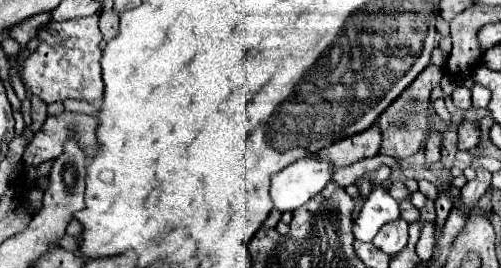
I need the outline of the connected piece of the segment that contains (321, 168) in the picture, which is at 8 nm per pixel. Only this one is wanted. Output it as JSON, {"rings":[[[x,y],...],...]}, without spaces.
{"rings":[[[323,157],[299,159],[271,179],[271,199],[281,213],[305,205],[331,181],[333,163]]]}

